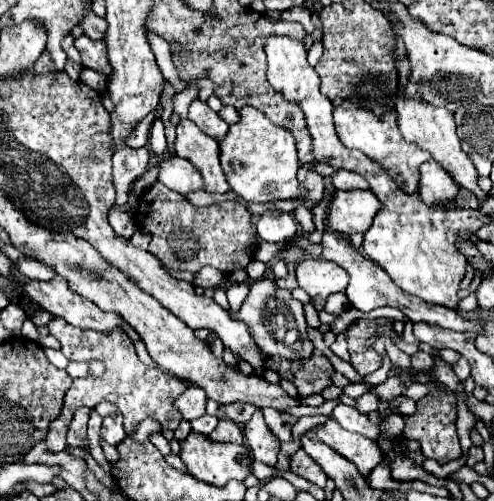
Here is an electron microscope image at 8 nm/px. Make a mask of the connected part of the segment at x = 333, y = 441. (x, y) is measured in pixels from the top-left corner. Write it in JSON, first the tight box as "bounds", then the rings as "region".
{"bounds":[315,419,383,477],"region":[[[327,419],[327,423],[319,425],[315,429],[315,435],[319,441],[323,441],[325,445],[329,445],[333,451],[337,451],[339,455],[343,455],[345,459],[349,459],[351,463],[357,465],[359,473],[363,477],[369,475],[369,471],[381,463],[383,459],[383,451],[379,447],[377,441],[361,435],[361,433],[351,433],[345,431],[335,419]]]}

